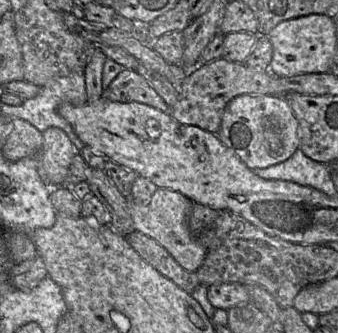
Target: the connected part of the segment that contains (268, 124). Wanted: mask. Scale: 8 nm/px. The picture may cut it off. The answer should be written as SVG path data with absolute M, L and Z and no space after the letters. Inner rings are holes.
M242 94L227 103L217 135L254 170L280 163L293 155L299 147L299 122L282 95Z

